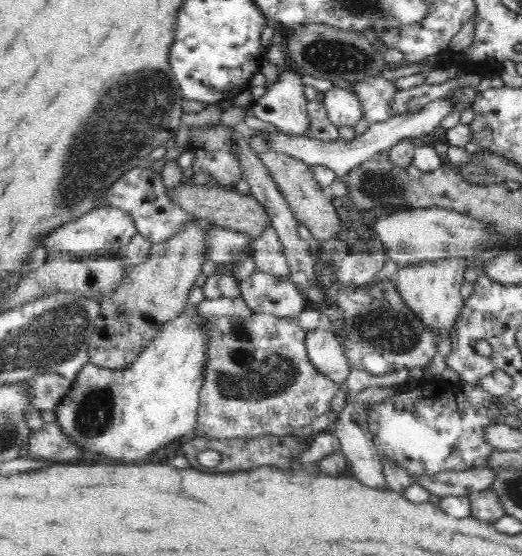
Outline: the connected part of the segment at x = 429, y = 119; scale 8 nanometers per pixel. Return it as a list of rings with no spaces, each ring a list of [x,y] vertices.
[[[441,97],[428,103],[423,109],[415,111],[415,113],[395,115],[379,123],[372,122],[362,135],[354,136],[350,140],[343,140],[338,137],[335,141],[321,141],[309,136],[289,136],[283,134],[283,132],[269,132],[266,141],[275,151],[303,161],[309,166],[325,165],[325,167],[335,172],[337,178],[342,179],[346,173],[354,170],[358,165],[361,165],[361,163],[367,161],[376,153],[388,150],[402,139],[410,138],[416,141],[423,141],[429,138],[433,130],[437,129],[441,121],[451,113],[453,107],[455,107],[454,101],[450,97]]]

